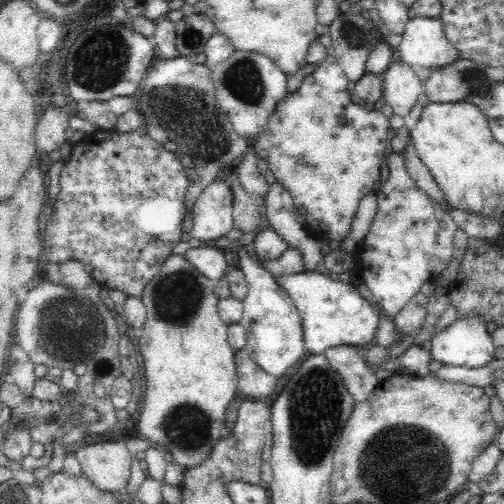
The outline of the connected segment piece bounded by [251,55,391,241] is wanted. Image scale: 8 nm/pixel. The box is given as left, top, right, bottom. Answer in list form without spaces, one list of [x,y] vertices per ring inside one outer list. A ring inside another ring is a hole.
[[[334,55],[327,56],[325,60],[322,60],[317,64],[317,67],[318,68],[316,68],[312,74],[304,78],[302,86],[300,86],[298,90],[288,93],[284,99],[276,104],[274,112],[268,116],[268,124],[266,124],[266,126],[264,126],[264,128],[262,128],[262,130],[251,141],[251,149],[258,157],[266,161],[266,164],[268,164],[269,170],[276,178],[276,181],[280,183],[288,193],[290,193],[295,208],[297,208],[298,212],[304,217],[305,223],[308,227],[307,232],[316,240],[323,241],[324,239],[328,239],[329,241],[342,241],[351,228],[352,220],[358,210],[360,199],[362,199],[363,196],[366,196],[366,194],[372,193],[375,184],[378,182],[380,183],[384,178],[384,173],[382,173],[381,168],[385,162],[386,153],[384,150],[386,150],[386,142],[389,140],[388,129],[391,127],[389,119],[384,116],[382,111],[378,112],[372,107],[364,104],[354,104],[354,102],[352,102],[352,97],[347,90],[347,77]]]

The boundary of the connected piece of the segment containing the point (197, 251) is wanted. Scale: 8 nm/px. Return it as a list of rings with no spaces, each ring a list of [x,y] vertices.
[[[216,246],[191,247],[183,256],[194,268],[213,281],[228,271],[224,252]]]

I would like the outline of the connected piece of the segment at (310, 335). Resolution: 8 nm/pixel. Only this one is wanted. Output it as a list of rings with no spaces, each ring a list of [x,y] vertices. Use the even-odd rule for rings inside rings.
[[[304,271],[290,276],[274,276],[282,289],[292,297],[298,315],[303,321],[304,346],[311,354],[323,354],[326,348],[349,344],[364,349],[375,343],[382,313],[378,306],[372,307],[353,287],[352,283],[332,280],[328,273]]]

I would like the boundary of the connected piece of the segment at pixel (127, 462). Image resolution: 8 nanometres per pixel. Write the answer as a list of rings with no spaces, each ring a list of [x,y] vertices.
[[[123,441],[95,442],[71,450],[83,474],[100,490],[124,492],[130,478],[132,455]]]

